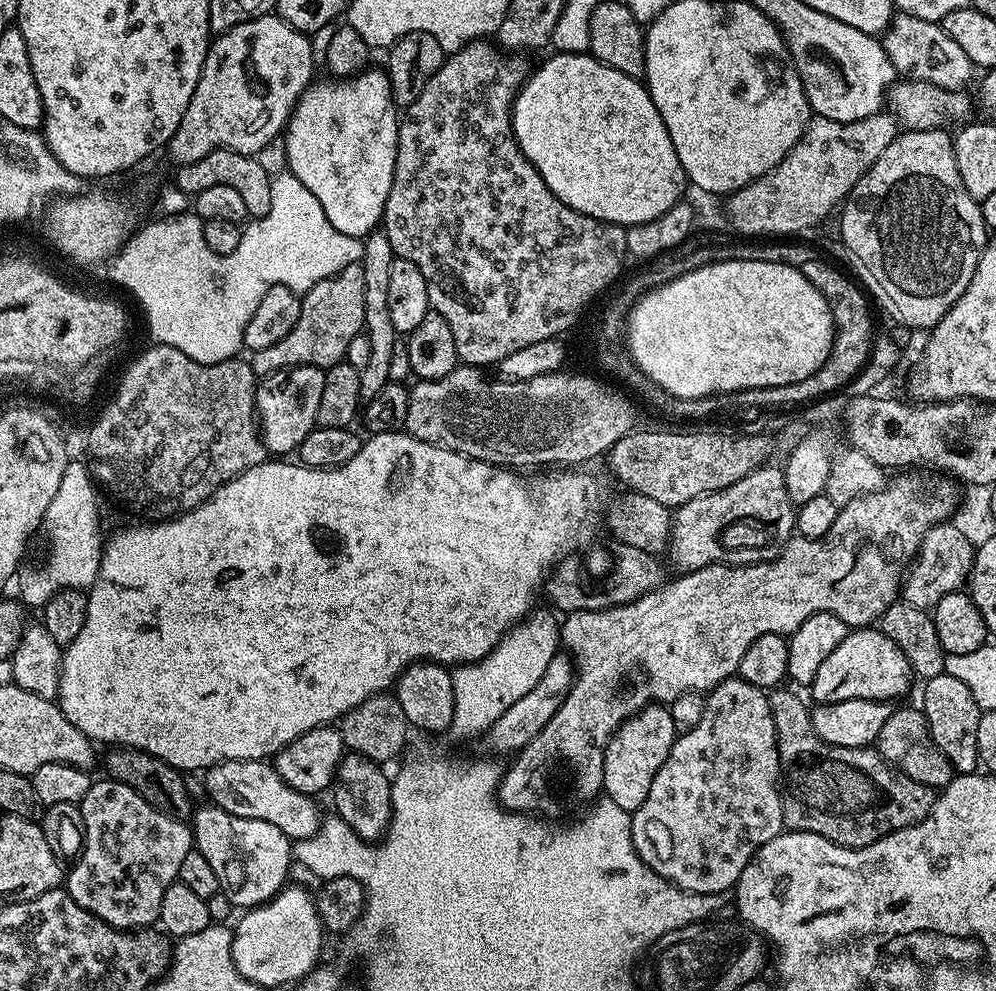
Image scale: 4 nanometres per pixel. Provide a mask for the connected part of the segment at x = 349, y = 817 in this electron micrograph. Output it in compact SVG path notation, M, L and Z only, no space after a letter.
M348 752L340 759L340 764L336 768L335 783L338 787L336 792L336 808L335 815L341 816L346 822L346 826L350 826L350 830L354 830L354 834L358 834L360 839L365 842L376 842L387 832L389 824L392 823L392 782L389 773L384 773L379 763L365 756L359 756L356 752Z

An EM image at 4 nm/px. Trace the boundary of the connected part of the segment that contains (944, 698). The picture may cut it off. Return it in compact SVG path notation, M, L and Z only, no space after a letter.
M949 672L938 674L934 678L923 681L924 704L922 711L932 741L942 754L951 762L953 769L960 774L972 774L977 771L978 758L978 722L980 721L980 707L974 702L974 694L970 694L970 686L959 678L954 678Z

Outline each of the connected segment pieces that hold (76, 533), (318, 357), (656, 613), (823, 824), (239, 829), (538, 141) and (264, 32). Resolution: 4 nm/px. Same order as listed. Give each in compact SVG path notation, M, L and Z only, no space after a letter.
M70 460L62 478L62 485L58 488L47 512L42 526L48 536L52 551L42 568L32 568L19 575L21 603L25 607L42 608L46 602L63 588L74 588L80 591L92 587L97 580L100 569L101 554L103 552L102 536L100 540L100 524L98 522L98 500L96 486L89 467L84 463Z
M359 263L338 270L338 274L318 282L309 292L303 293L300 317L294 330L290 330L282 342L274 342L274 346L266 346L266 350L251 353L250 363L257 377L307 364L327 370L341 363L346 346L350 346L351 340L364 330L366 301L362 293L362 266Z
M912 474L897 475L900 476L897 480L889 479L884 487L879 488L877 492L859 496L850 503L843 505L839 509L837 518L834 519L834 524L830 526L830 530L827 530L824 536L810 538L799 534L793 535L792 539L784 545L784 549L780 551L780 555L771 562L708 564L705 568L677 575L677 580L669 579L661 584L659 588L655 588L653 592L642 594L642 598L638 598L629 604L616 604L612 608L603 608L602 610L578 610L577 612L567 613L563 617L560 626L560 642L563 651L572 657L574 665L572 689L570 694L566 694L566 700L562 702L559 710L550 718L550 722L546 722L546 726L542 726L542 730L538 730L538 734L534 734L534 738L525 748L515 753L513 760L516 761L509 768L505 767L503 769L498 789L499 803L510 812L539 814L544 818L559 817L556 815L563 808L572 808L575 804L591 805L601 795L604 787L604 751L608 745L608 739L619 730L624 721L629 720L635 712L641 712L647 704L655 701L655 703L667 706L672 703L674 698L678 698L687 692L704 694L717 688L723 680L731 680L739 673L742 654L746 654L746 650L750 650L750 646L758 638L762 638L762 634L778 634L787 637L789 634L796 632L798 626L802 626L802 622L806 622L806 618L810 618L813 614L822 614L823 612L834 614L838 618L842 618L842 622L846 622L849 629L867 628L875 625L879 621L880 615L892 604L897 603L902 592L904 574L908 571L909 564L916 559L916 553L920 551L922 538L934 525L945 523L956 511L957 505L961 501L962 492L961 489L956 489L958 484L955 479L945 478L940 474L932 474L929 480L923 480L920 476L908 475Z
M781 686L768 698L780 755L785 829L813 832L843 848L865 848L878 842L889 832L921 824L932 813L937 793L922 786L922 782L914 782L914 778L901 776L875 747L833 748L831 744L822 742L812 725L809 705L804 705L791 690L793 691L791 687Z
M197 807L190 820L195 851L201 852L206 862L210 862L214 874L218 874L220 891L237 909L267 904L289 879L288 867L294 859L293 841L282 834L278 826L270 826L270 822L238 818L221 808L207 807Z
M556 52L549 60L544 60L540 65L531 69L530 75L524 81L516 99L512 101L512 137L520 152L538 170L538 174L546 182L546 186L559 200L566 202L574 210L586 214L590 218L605 220L611 224L631 226L650 222L658 218L658 214L666 214L670 206L681 203L680 196L686 189L686 177L682 170L682 162L678 162L678 154L674 150L674 142L670 142L670 134L666 134L666 122L662 122L662 114L658 114L658 106L650 98L647 87L637 77L622 74L622 70L614 70L606 66L601 60L595 60L591 54L583 52Z
M275 14L259 16L219 33L208 45L198 86L194 86L194 98L190 98L190 106L186 106L182 122L178 122L178 130L174 130L166 145L166 152L176 159L175 163L198 162L215 148L229 148L231 152L256 156L275 136L277 139L288 127L288 119L296 109L300 95L314 80L312 44L308 40L311 39L305 33L294 30L294 26Z

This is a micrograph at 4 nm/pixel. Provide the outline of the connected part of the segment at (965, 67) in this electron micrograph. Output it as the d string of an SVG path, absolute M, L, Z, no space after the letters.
M897 11L882 33L882 43L892 65L901 77L930 82L947 92L967 89L972 80L974 65L958 42L946 34L946 30L934 20L914 18L914 14Z

